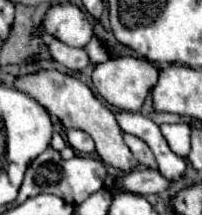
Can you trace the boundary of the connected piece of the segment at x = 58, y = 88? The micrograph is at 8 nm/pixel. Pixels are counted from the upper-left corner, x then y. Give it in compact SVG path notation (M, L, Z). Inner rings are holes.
M38 71L38 73L18 77L16 87L20 91L32 95L40 105L44 105L50 111L50 115L54 115L62 121L62 125L66 129L74 127L74 129L82 129L82 131L90 133L96 143L96 153L106 165L112 165L126 173L134 171L136 161L134 161L130 149L126 147L126 143L122 141L122 129L114 117L114 111L110 107L106 107L100 99L96 99L86 83L82 83L76 77L64 75L60 71Z

